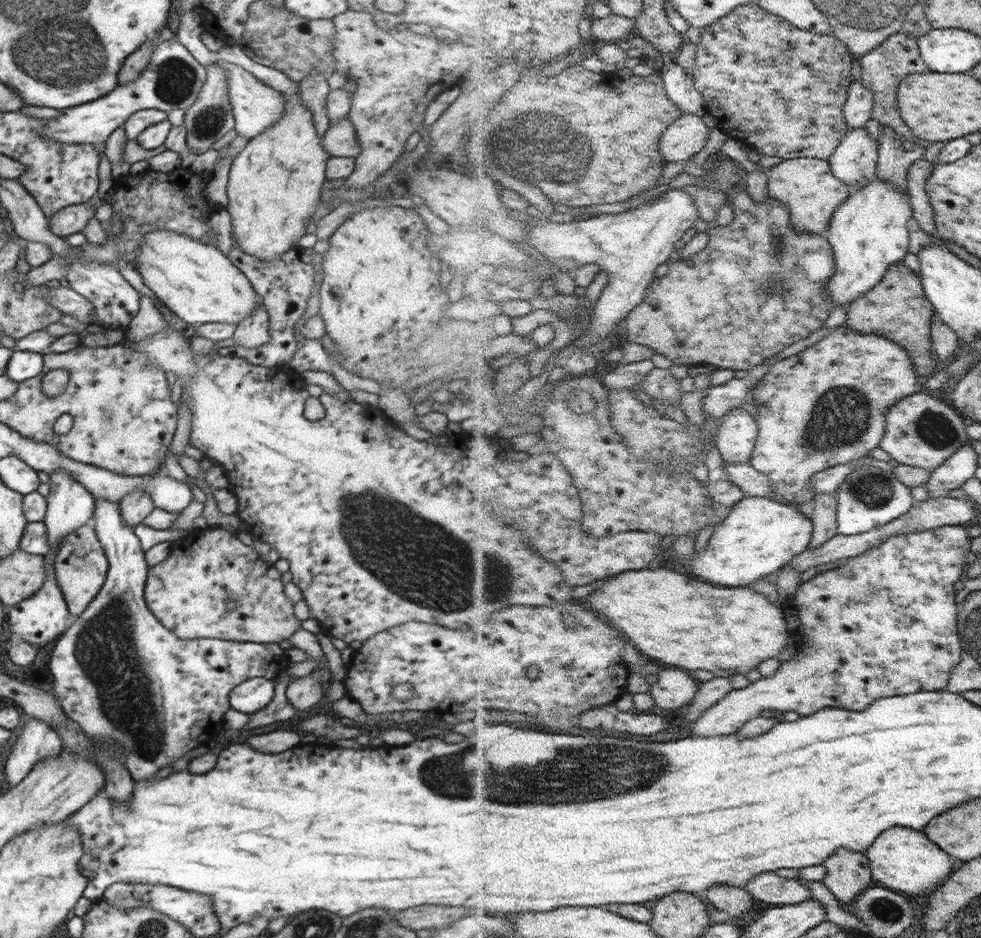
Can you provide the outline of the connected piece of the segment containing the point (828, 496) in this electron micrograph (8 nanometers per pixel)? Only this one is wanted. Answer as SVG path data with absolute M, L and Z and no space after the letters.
M822 493L814 500L813 508L812 518L816 531L810 549L817 549L838 536L840 499L836 493Z

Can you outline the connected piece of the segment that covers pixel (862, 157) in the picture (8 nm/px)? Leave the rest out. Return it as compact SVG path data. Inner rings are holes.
M866 127L851 130L829 160L834 172L850 185L852 194L860 192L879 176L881 143Z

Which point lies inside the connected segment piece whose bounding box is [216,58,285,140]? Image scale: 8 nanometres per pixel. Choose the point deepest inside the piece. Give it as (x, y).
(255, 107)

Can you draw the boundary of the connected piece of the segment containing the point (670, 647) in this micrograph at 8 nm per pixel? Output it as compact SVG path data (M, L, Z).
M672 568L623 572L609 577L600 590L589 596L587 605L606 614L604 618L610 618L610 622L624 630L644 654L690 670L702 670L708 666L708 670L718 677L734 677L736 672L738 675L748 674L752 668L762 664L762 660L780 656L790 642L791 631L786 612L768 596L754 588L728 588L722 584L716 586L702 582Z

